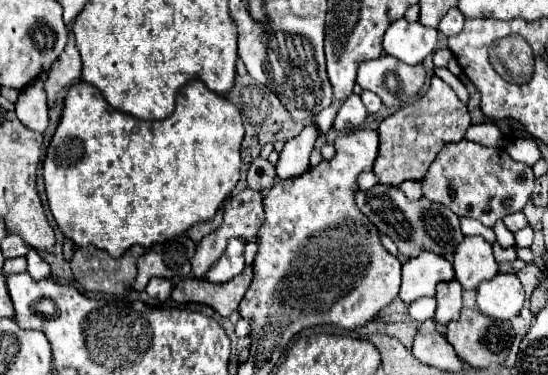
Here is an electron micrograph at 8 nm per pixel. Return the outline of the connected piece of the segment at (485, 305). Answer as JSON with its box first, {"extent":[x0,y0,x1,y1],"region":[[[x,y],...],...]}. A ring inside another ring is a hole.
{"extent":[478,274,524,320],"region":[[[496,274],[478,286],[478,310],[492,320],[512,320],[524,306],[524,288],[516,274]]]}

